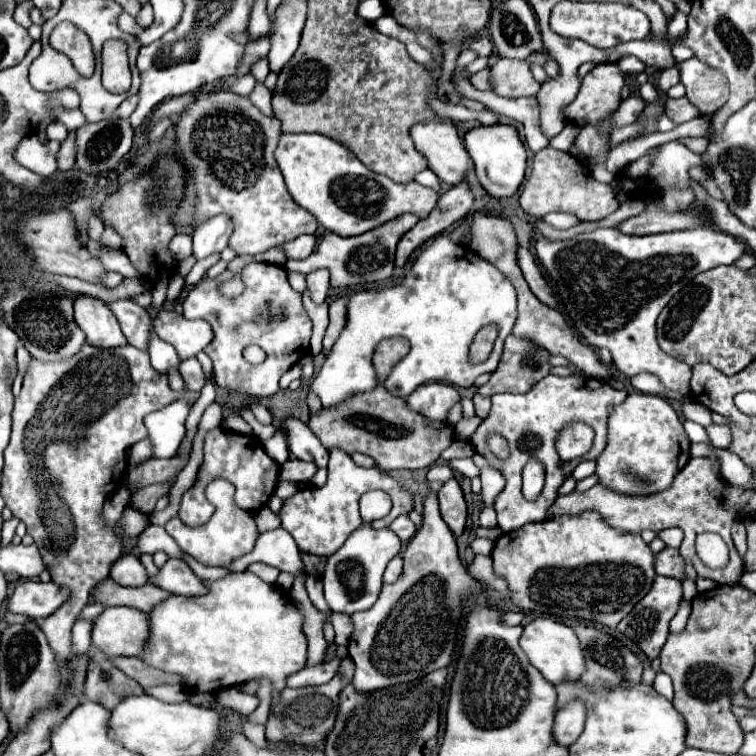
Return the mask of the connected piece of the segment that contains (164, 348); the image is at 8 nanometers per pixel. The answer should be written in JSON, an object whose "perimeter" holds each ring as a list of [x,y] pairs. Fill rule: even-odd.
{"perimeter":[[[151,328],[151,336],[149,336],[149,354],[151,354],[151,364],[163,374],[167,372],[167,366],[177,368],[181,364],[173,346],[159,340],[159,336],[153,332],[153,328]]]}

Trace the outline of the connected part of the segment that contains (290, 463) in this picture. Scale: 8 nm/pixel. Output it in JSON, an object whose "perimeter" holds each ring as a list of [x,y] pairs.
{"perimeter":[[[289,458],[279,468],[279,480],[311,480],[315,472],[317,472],[317,466],[313,462]]]}

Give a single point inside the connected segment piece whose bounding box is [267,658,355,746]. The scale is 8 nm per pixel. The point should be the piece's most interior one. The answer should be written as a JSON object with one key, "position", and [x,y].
{"position":[306,715]}

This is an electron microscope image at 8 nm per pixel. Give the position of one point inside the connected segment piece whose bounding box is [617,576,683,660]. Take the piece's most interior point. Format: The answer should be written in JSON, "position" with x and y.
{"position":[648,624]}

